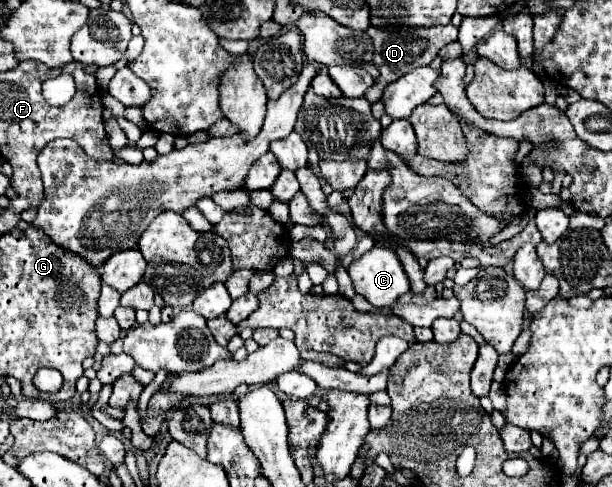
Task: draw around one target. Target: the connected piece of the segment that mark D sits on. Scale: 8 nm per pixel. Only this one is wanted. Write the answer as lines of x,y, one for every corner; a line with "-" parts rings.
452,23
436,27
390,27
390,29
370,27
368,35
374,39
374,65
380,69
380,77
364,97
370,99
370,103
374,103
380,99
380,93
388,83
400,79
402,75
410,73
420,65
430,65
430,61
438,55
438,51
444,45
454,43
458,39
458,27
454,27

